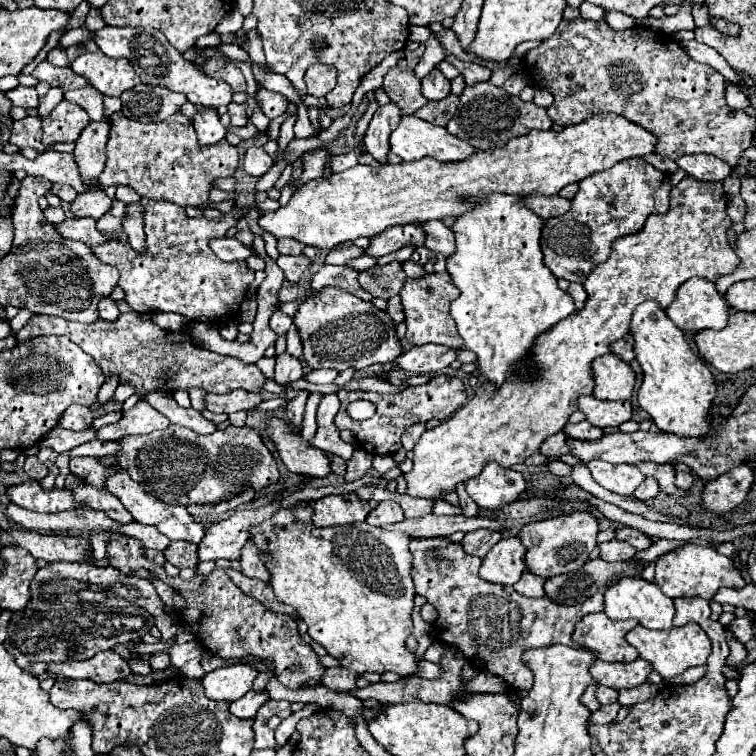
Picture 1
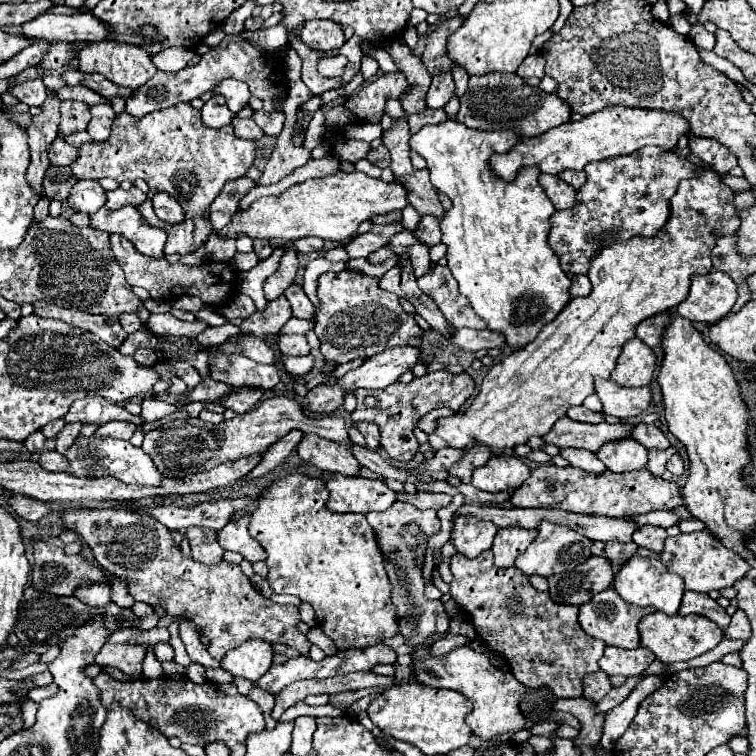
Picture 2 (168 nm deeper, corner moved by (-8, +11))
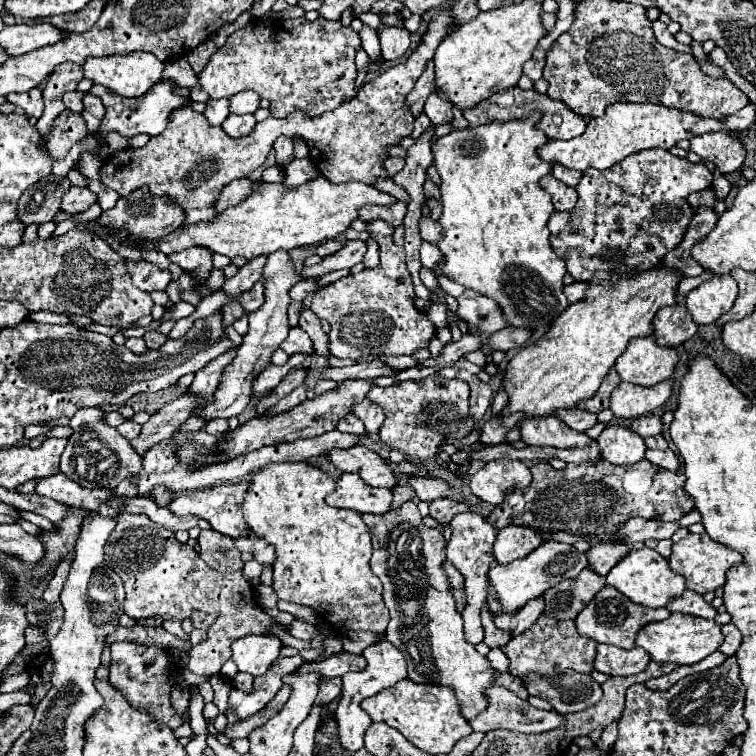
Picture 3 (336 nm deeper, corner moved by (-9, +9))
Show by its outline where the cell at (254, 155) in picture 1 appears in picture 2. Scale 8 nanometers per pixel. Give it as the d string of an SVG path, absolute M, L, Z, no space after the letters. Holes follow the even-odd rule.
M235 117L235 119L231 121L231 125L233 125L235 135L237 135L239 139L255 139L255 141L257 141L259 137L265 135L265 133L261 131L261 127L255 125L253 119L239 119L239 117Z

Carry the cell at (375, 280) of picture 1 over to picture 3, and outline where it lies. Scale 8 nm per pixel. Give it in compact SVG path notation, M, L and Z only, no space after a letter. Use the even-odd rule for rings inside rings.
M368 239L366 245L368 245L368 251L364 255L364 267L376 267L378 265L378 253L380 253L378 243L374 239Z

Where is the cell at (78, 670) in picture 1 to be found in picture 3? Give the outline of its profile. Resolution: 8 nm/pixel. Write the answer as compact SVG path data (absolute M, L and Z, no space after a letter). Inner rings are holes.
M112 643L112 665L110 665L110 685L118 689L134 709L146 711L156 721L176 729L182 725L182 719L170 709L170 689L174 685L174 677L170 673L176 669L170 665L170 657L162 647L146 647L136 643Z

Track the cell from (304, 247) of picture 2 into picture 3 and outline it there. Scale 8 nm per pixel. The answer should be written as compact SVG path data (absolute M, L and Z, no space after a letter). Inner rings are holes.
M332 239L332 241L324 241L324 243L320 243L320 245L316 247L316 255L320 255L320 257L332 255L332 253L336 253L342 245L344 245L344 239L342 239L342 243L336 241L336 239Z

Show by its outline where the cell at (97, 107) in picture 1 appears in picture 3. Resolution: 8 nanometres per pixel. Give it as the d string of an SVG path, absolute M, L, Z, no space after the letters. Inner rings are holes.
M70 91L70 93L64 95L64 105L66 105L66 109L70 109L70 111L82 113L82 109L84 109L82 99L84 99L84 93L82 93L82 91Z

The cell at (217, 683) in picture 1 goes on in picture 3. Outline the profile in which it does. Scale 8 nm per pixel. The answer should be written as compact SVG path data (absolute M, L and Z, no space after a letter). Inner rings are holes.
M248 635L232 643L232 659L238 665L238 671L258 677L278 659L280 647L282 643L276 637Z

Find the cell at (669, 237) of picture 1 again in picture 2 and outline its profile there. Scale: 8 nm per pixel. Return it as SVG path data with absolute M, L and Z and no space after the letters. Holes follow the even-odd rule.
M695 156L689 160L699 165L701 177L685 179L679 183L677 193L671 197L671 217L665 227L655 237L633 237L621 241L609 249L603 249L591 263L589 279L593 291L587 297L571 299L557 319L541 329L541 333L525 347L513 351L501 363L493 365L483 379L483 389L467 409L467 413L457 413L439 419L437 435L443 437L455 449L469 449L475 441L489 445L493 451L511 451L519 443L527 443L533 435L545 435L557 419L561 419L569 407L581 405L585 397L595 393L593 379L609 379L615 369L617 357L625 341L635 337L635 327L657 313L675 309L685 301L689 293L689 277L705 275L711 271L711 249L721 235L733 235L739 229L739 217L733 205L733 191L719 179L715 171L709 171Z

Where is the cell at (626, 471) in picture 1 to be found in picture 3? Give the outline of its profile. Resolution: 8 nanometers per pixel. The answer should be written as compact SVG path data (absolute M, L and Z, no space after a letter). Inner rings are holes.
M608 425L596 439L600 445L600 457L612 465L634 465L644 459L644 439L628 427Z

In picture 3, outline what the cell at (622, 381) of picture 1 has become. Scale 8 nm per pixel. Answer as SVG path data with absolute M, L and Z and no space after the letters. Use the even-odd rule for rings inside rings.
M654 335L632 339L626 351L616 359L616 371L622 381L652 387L660 381L666 381L674 365L678 363L678 355L672 347L660 347L654 343Z

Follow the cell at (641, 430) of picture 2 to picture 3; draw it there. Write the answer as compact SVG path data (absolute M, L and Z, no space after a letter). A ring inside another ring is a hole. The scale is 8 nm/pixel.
M648 415L648 417L638 417L632 421L630 429L638 435L646 437L654 437L654 435L662 435L662 421L656 415Z

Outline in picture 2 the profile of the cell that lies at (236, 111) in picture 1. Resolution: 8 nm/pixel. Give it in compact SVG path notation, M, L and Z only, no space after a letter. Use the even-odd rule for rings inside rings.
M255 111L253 115L255 123L265 131L265 135L271 137L279 137L283 123L285 123L285 113L283 111L275 111L275 113L267 113L267 111Z

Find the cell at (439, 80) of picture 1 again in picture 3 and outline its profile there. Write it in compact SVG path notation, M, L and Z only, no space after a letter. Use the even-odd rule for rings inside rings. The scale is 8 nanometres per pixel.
M432 93L432 95L426 99L424 113L430 117L430 121L432 121L434 125L448 123L448 121L452 121L452 103L450 103L448 99L444 99L440 93Z

